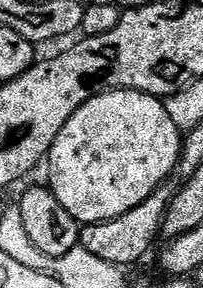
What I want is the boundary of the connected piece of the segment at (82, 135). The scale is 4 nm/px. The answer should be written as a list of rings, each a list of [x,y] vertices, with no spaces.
[[[107,90],[104,94],[94,94],[66,120],[66,128],[58,132],[52,151],[48,153],[47,185],[58,196],[58,204],[70,212],[82,224],[89,222],[109,222],[146,201],[159,186],[179,167],[182,131],[170,120],[163,101],[137,90]]]

